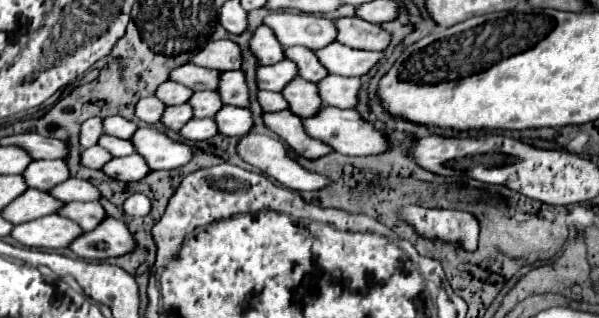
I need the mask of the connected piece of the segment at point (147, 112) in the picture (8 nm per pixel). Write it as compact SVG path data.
M148 96L136 104L136 116L146 124L158 124L160 116L164 114L164 108L166 106L162 100L156 100L156 96Z

